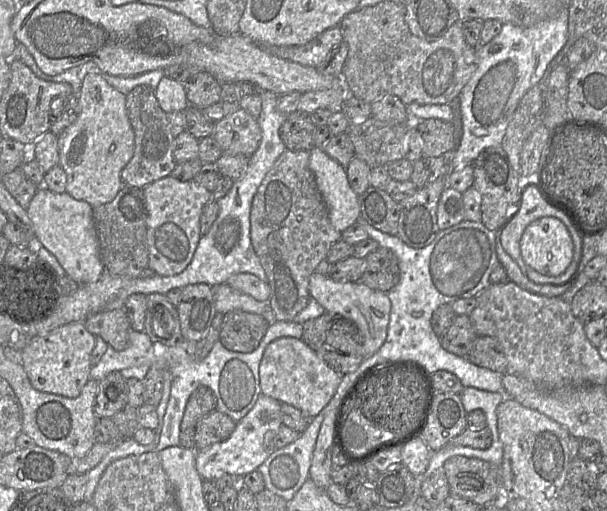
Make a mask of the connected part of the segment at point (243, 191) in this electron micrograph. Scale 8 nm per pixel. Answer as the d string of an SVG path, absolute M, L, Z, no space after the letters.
M262 90L260 96L262 110L257 120L262 130L262 138L259 147L251 155L245 175L235 180L230 191L218 200L218 216L209 231L201 236L189 265L181 273L172 276L152 275L145 278L128 279L118 297L107 305L107 310L123 308L126 299L132 294L160 293L166 295L172 289L182 289L187 285L197 283L215 287L226 283L231 276L239 273L251 273L261 280L267 281L264 268L251 242L250 212L253 198L264 177L277 158L287 149L279 134L287 115L277 108L280 95L269 90Z

